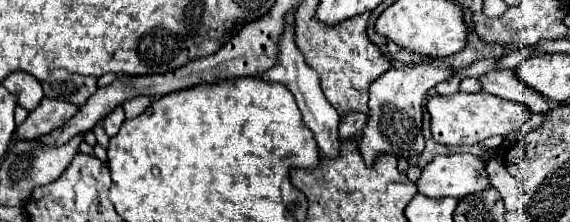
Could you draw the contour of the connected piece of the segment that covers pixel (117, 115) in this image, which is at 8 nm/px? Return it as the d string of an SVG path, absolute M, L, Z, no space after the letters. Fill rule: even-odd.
M117 107L115 111L111 111L111 113L101 121L101 123L103 123L105 133L107 133L109 137L113 137L113 135L119 131L119 127L121 127L123 119L125 119L125 113L123 113L123 109L121 109L121 107Z

